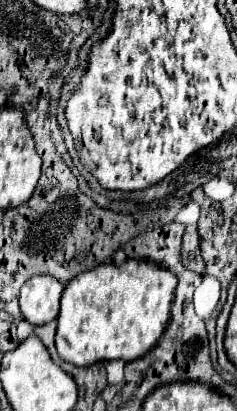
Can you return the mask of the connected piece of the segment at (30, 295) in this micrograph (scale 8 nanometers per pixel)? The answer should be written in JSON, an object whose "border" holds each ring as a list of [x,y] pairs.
{"border":[[[36,275],[20,291],[20,311],[30,325],[46,325],[58,317],[64,285],[48,275]]]}

